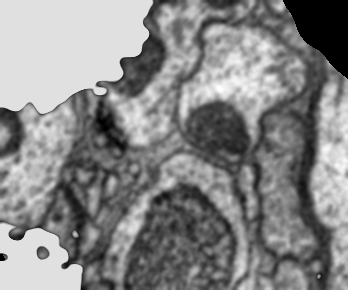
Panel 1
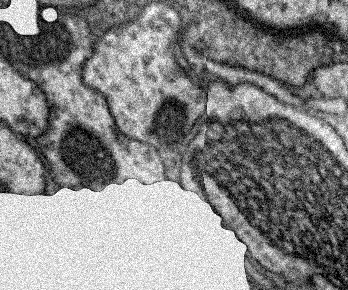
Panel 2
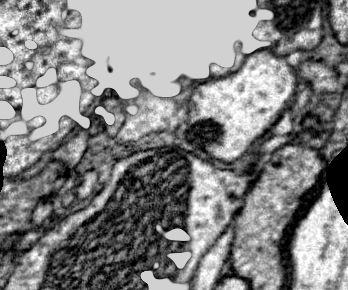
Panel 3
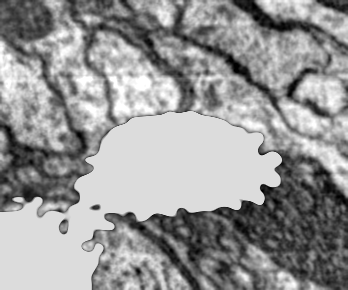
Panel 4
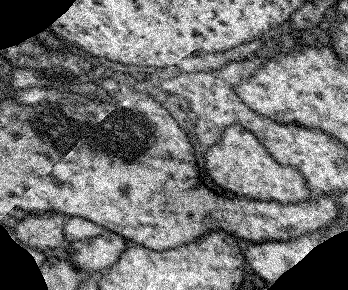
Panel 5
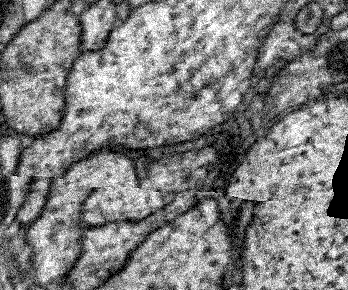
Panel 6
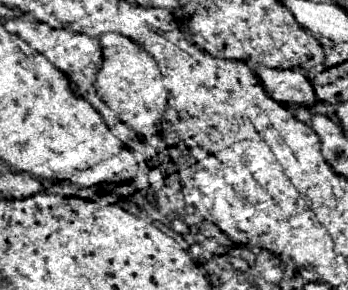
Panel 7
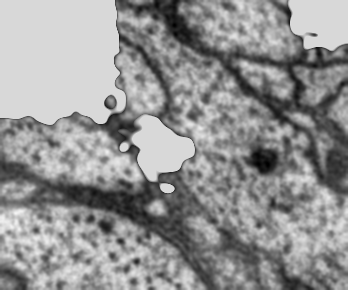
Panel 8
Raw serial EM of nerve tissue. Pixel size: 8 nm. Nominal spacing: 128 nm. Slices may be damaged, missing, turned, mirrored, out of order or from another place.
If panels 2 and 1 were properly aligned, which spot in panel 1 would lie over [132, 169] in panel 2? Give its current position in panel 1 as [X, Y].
[146, 109]

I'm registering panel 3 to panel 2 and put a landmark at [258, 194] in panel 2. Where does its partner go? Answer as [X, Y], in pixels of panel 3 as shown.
[113, 233]

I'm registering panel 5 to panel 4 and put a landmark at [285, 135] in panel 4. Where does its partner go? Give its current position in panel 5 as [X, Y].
[94, 202]

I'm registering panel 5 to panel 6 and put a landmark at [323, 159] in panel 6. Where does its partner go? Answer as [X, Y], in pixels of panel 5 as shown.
[94, 0]

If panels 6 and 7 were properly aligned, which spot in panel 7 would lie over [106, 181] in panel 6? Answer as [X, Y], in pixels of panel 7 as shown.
[136, 95]

